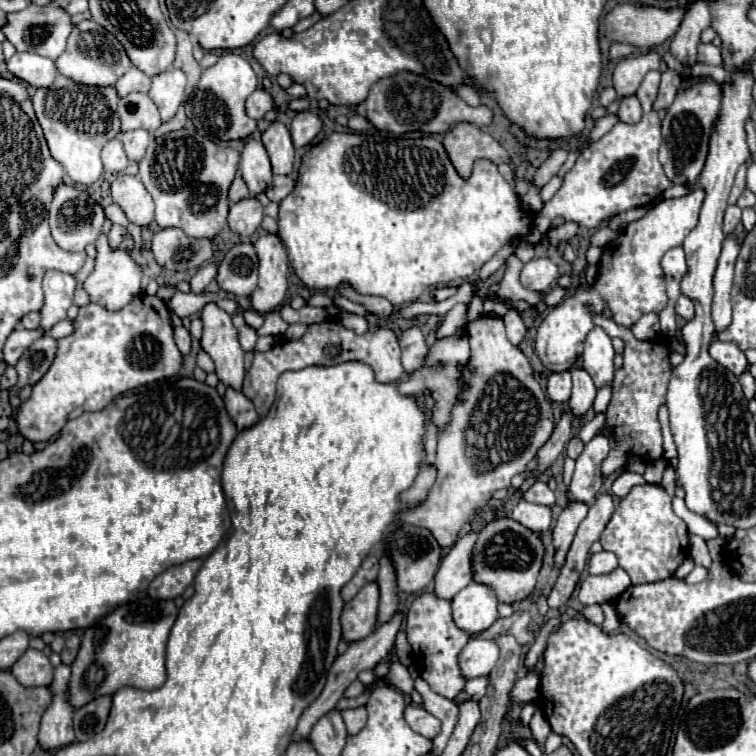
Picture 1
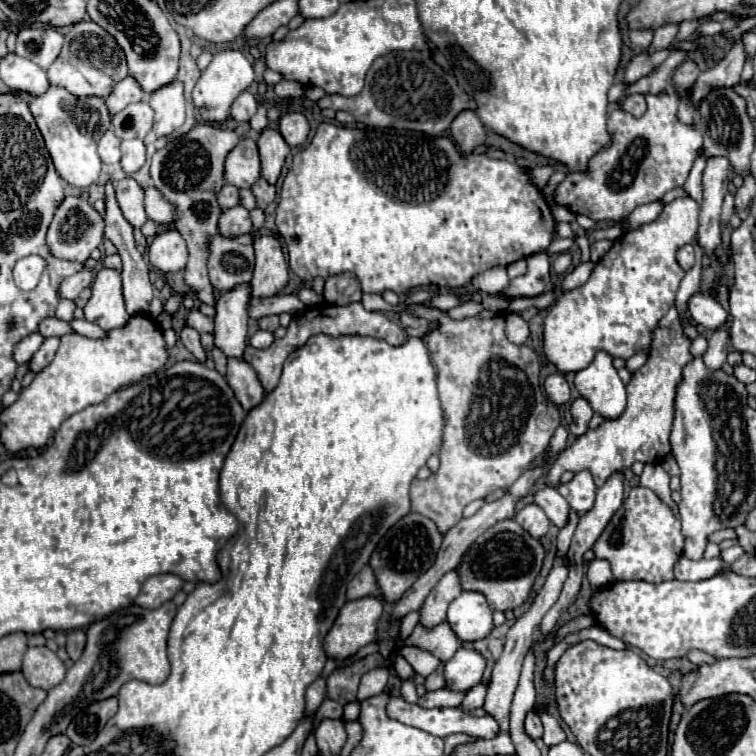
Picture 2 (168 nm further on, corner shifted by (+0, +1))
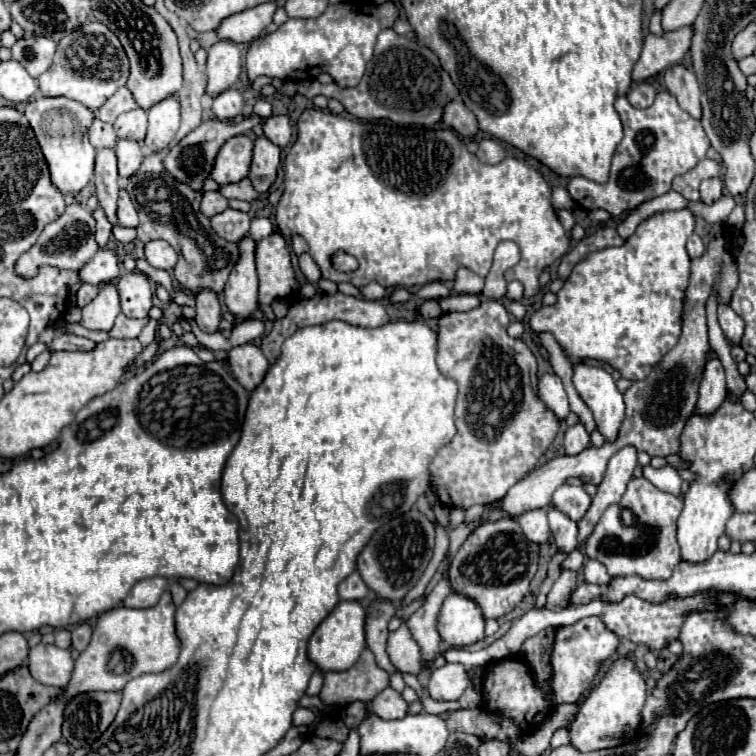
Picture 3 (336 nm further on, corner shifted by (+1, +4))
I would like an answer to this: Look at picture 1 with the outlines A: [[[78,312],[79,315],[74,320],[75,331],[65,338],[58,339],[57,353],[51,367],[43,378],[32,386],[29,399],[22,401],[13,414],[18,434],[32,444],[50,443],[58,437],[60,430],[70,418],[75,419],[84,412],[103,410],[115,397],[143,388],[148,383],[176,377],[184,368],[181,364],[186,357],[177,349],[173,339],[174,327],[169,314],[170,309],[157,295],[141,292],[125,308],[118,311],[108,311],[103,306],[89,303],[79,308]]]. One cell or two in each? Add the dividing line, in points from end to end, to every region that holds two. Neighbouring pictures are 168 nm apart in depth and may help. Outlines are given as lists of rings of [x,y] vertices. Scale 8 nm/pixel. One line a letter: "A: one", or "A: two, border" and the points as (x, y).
A: one

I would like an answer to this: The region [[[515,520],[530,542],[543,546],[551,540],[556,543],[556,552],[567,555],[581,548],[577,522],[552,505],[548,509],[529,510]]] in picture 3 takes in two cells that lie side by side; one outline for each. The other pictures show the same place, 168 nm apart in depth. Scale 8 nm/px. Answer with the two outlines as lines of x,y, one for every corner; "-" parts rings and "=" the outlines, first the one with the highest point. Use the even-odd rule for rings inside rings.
549,505
547,509
549,526
551,528
551,537
557,548
556,552
570,554
581,548
578,539
577,522
574,522
566,514
=
547,509
529,510
515,520
530,542
543,546
552,540

